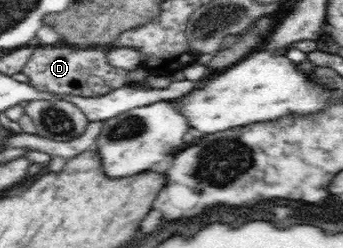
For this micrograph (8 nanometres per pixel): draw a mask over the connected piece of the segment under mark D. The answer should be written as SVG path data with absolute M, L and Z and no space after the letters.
M38 45L33 49L35 49L33 56L29 58L29 62L25 64L21 72L28 76L29 84L40 92L95 98L95 96L104 96L129 84L128 70L113 67L107 61L107 52L99 47L77 48L67 45Z

